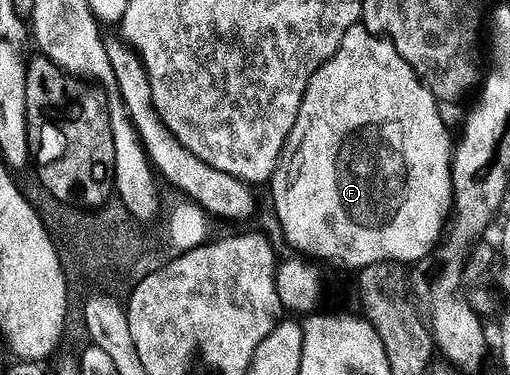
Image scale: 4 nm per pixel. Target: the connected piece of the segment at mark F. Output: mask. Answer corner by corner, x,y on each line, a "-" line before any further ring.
358,24
347,28
347,32
343,32
343,40
339,40
339,48
335,53
326,60
315,72
315,76
311,76
311,80
307,84
307,92
303,92
303,100
299,104
299,116
297,122
293,126
293,132
291,135
292,141
295,143
301,142
297,146
297,167
293,170
293,175
290,176
289,182
285,179
284,169
277,169
273,174
271,187
273,186
273,210
277,213
277,222
281,225
281,230
285,233
285,238
294,246
297,250
302,250
305,254
314,254
317,258
326,258
329,262
338,262
341,266
373,266
376,262
389,262
387,264
417,264
420,258
428,256
432,250
440,243
443,237
443,231
447,226
447,219
451,213
451,207
453,204
453,185
451,184
451,172
449,171
449,163
453,157
454,143
449,142
449,134
451,134
450,127
443,124
443,121
439,118
437,109
438,98
431,93
424,84
417,78
416,72
411,68
411,64
407,64
407,60
403,60
403,56
399,56
399,52
395,48
395,44
391,44
388,38
373,34
363,24

